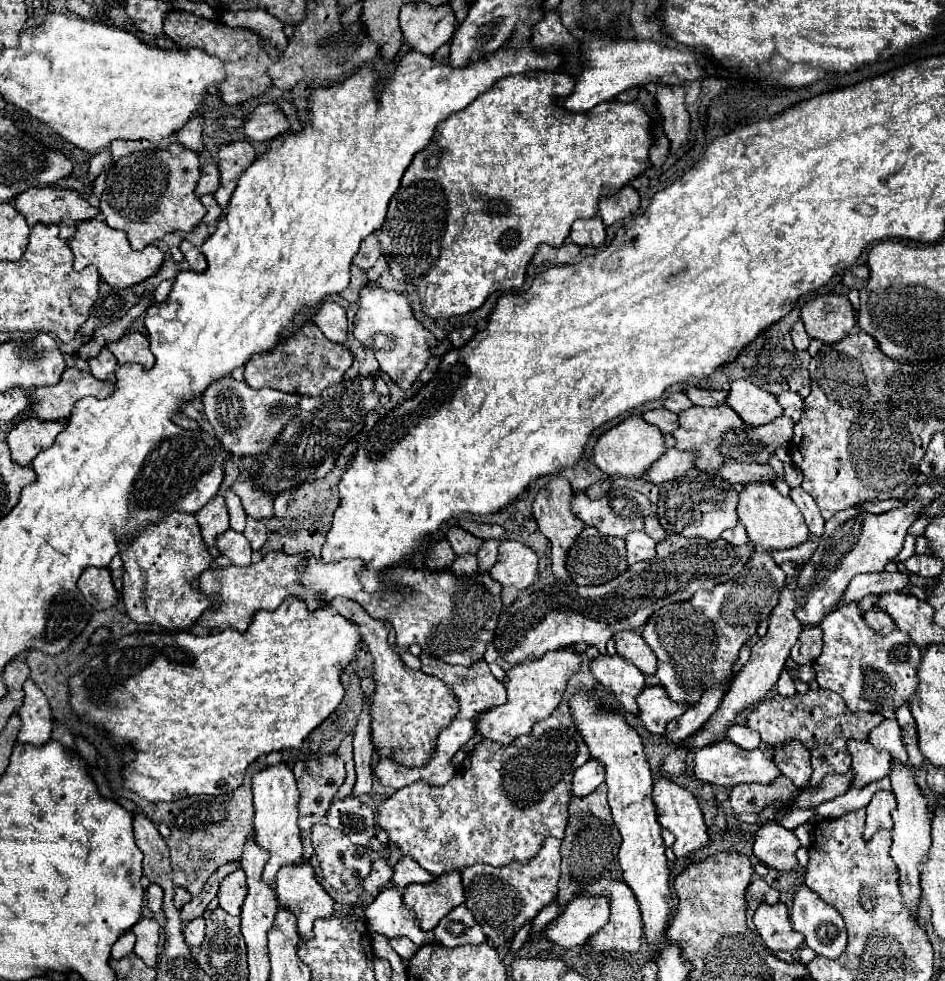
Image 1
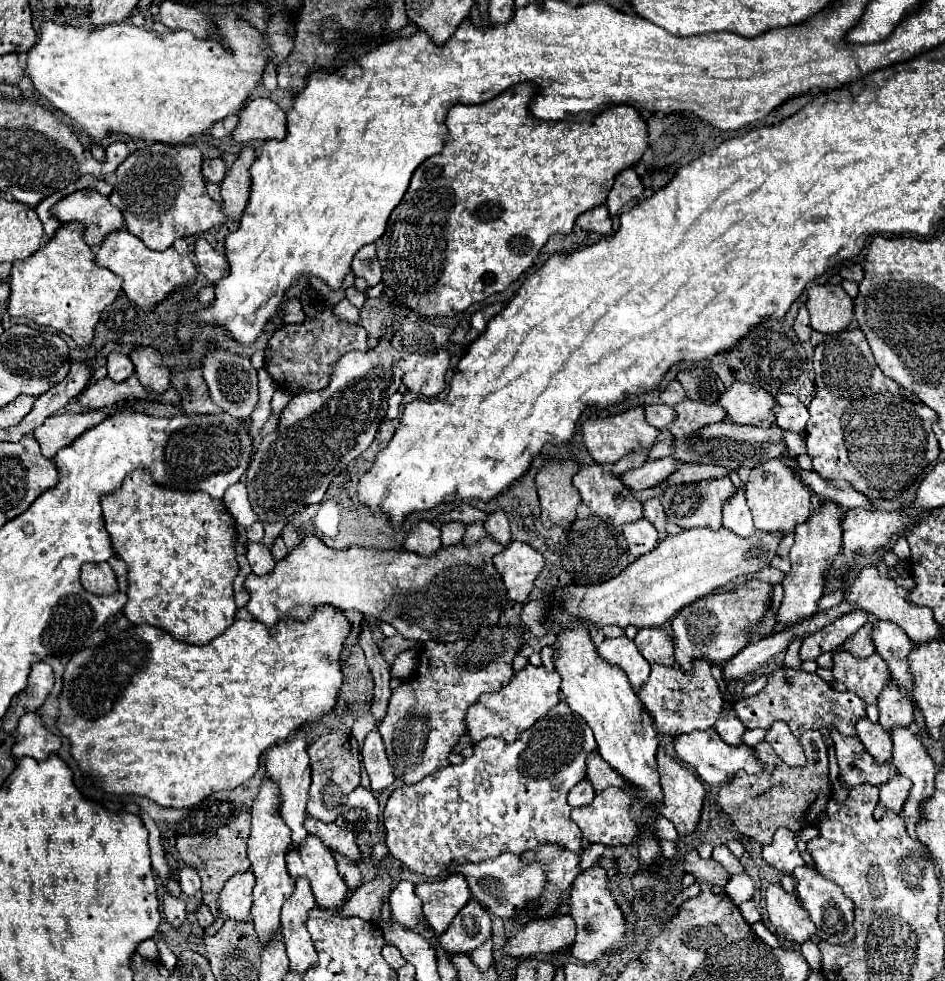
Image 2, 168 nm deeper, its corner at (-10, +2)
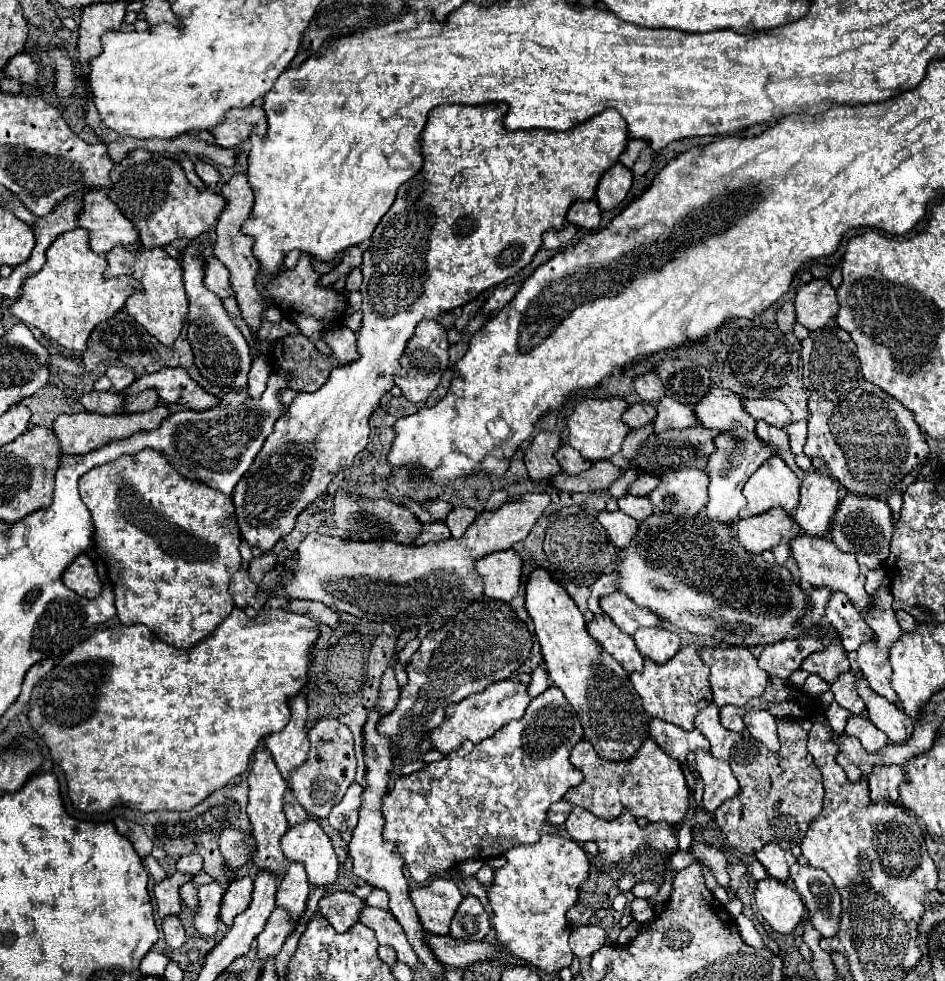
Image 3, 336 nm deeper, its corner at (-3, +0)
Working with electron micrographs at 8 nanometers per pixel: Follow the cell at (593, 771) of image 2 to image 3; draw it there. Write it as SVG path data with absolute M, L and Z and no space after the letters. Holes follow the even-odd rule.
M580 740L570 754L574 766L584 774L582 784L566 792L566 800L574 806L582 806L600 818L616 818L624 808L630 808L636 818L648 818L648 822L682 822L690 806L690 790L686 786L680 764L670 758L654 740L646 740L630 762L610 762L600 758L588 740Z

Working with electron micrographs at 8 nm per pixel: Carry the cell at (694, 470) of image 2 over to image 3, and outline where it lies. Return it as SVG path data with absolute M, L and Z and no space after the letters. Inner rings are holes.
M642 474L628 490L628 494L632 496L648 496L656 486L660 484L660 476L656 474Z

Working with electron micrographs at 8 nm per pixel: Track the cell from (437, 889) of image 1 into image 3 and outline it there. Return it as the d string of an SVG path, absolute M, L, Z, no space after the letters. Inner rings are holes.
M434 878L428 886L410 890L420 922L430 934L448 934L448 926L462 902L458 886L448 878Z

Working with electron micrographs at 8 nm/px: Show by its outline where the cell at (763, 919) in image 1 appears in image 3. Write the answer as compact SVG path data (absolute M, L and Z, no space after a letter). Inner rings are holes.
M776 878L760 880L754 898L764 920L778 934L792 934L804 918L804 904L798 892L780 884Z

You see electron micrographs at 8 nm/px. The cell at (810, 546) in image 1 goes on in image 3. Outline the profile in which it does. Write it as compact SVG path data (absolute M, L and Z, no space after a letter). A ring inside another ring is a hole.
M780 542L778 546L772 548L772 554L774 554L774 560L782 566L782 564L786 564L786 560L790 558L790 546L788 546L786 542Z

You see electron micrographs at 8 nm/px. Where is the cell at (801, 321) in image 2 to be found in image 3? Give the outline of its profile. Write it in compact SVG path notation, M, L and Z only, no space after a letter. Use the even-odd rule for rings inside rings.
M786 302L786 304L778 310L776 322L778 322L778 328L780 328L784 334L792 332L792 326L794 326L794 322L796 322L796 314L794 314L794 304L792 304L792 302Z

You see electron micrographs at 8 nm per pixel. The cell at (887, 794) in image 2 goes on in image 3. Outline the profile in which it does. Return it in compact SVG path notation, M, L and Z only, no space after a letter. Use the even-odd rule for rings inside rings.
M876 766L868 778L872 802L888 798L890 802L900 800L900 784L904 784L904 772L900 766Z

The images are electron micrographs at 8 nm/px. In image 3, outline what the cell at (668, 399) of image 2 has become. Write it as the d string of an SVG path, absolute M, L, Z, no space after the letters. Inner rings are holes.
M654 372L636 378L634 388L644 402L658 402L664 396L664 384L660 382L660 376Z

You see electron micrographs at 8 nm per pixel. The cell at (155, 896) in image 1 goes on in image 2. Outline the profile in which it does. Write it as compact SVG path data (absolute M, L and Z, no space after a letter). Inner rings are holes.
M169 892L165 894L165 900L163 900L163 912L165 912L167 922L169 922L173 928L181 928L181 926L183 926L183 922L187 920L185 902L183 902L181 898L171 896Z

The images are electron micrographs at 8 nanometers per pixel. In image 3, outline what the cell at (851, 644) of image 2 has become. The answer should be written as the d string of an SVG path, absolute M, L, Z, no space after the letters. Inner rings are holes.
M840 642L830 644L824 650L810 654L802 662L802 670L810 672L810 674L820 674L828 684L832 684L838 678L838 674L850 670L848 652L844 650L844 646Z

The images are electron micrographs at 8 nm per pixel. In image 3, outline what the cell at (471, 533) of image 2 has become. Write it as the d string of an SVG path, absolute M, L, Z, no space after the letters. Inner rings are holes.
M464 506L454 508L452 514L448 514L448 518L446 518L446 524L452 532L452 538L460 538L474 520L476 520L476 512L472 508L464 508Z

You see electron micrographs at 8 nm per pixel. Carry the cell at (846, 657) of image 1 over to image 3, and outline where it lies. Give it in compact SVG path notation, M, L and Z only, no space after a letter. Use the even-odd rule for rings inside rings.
M848 670L846 674L840 674L838 680L832 684L832 692L834 692L834 700L844 706L846 710L850 710L852 714L862 712L864 700L860 698L858 690L856 690L856 682L862 678L860 670Z

